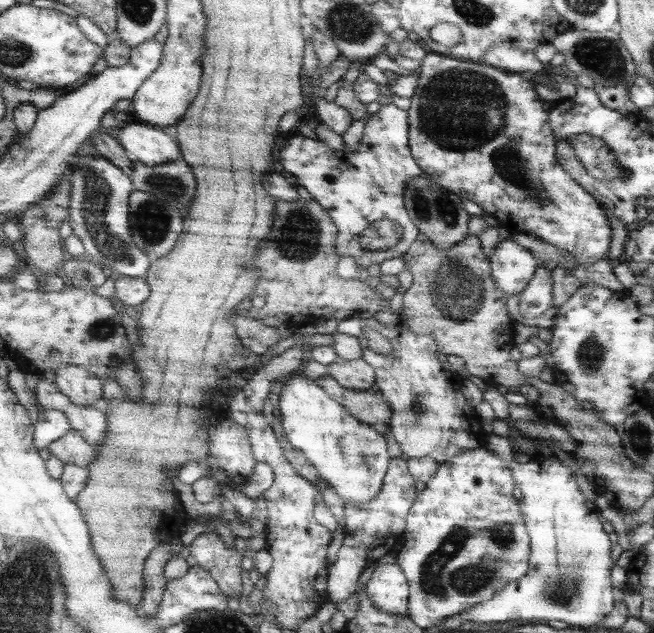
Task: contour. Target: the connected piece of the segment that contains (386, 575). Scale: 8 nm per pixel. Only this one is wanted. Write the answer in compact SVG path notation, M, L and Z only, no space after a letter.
M376 563L364 588L373 608L385 614L407 617L408 584L396 563Z

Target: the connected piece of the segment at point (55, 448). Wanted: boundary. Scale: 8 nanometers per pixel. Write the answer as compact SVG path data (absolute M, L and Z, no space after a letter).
M75 430L49 445L52 456L61 458L66 464L76 464L85 468L97 459L97 446L89 444L86 438Z

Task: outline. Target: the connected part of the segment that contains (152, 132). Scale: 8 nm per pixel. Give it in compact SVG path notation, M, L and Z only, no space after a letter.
M137 122L119 128L116 136L134 163L159 166L182 157L180 142L174 132L168 129L157 130L150 124Z

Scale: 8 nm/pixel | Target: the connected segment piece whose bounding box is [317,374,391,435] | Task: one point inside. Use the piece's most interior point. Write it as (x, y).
(368, 406)

